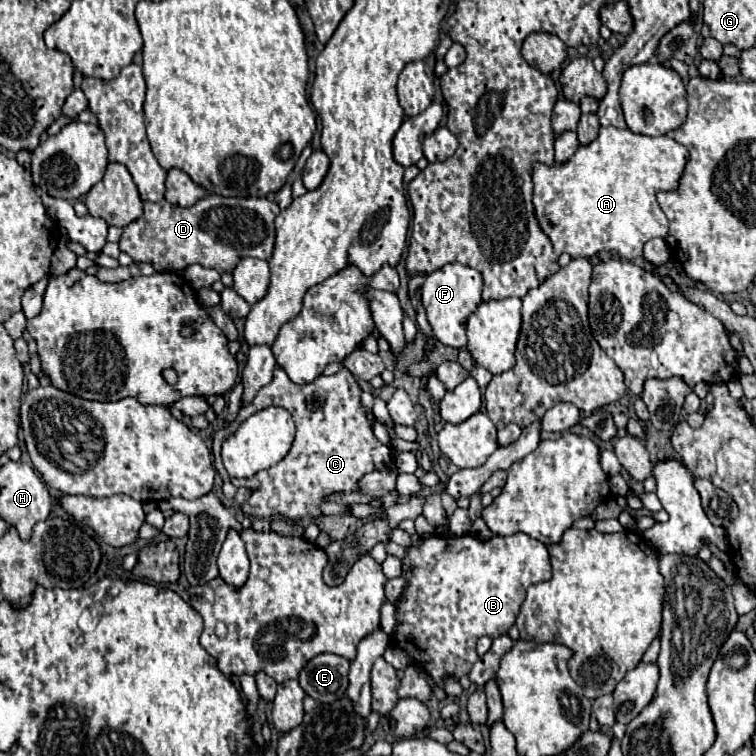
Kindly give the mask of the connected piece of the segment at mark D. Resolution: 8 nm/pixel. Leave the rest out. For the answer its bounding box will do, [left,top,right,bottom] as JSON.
[119,195,279,273]

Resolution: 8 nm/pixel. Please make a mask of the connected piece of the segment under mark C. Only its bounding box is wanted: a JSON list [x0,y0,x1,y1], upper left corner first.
[213,367,393,519]

